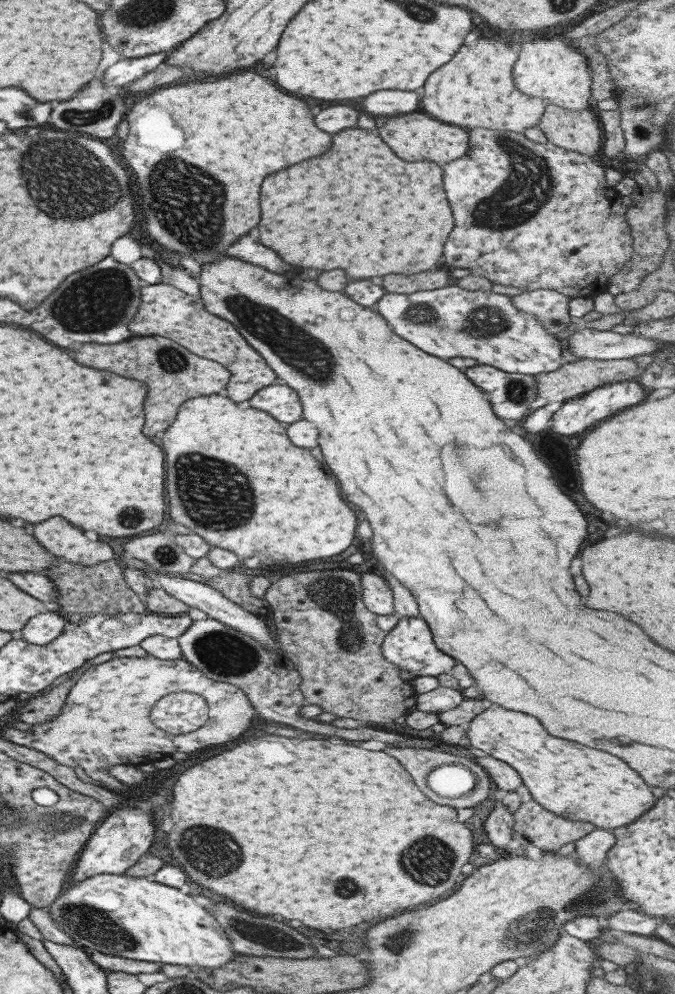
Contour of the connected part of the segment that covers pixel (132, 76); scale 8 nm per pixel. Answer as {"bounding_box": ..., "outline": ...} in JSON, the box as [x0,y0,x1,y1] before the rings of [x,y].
{"bounding_box":[101,52,165,86],"outline":[[[157,52],[141,58],[120,58],[103,72],[101,82],[109,86],[123,86],[126,82],[133,82],[156,69],[159,64],[164,62],[165,57],[165,52]]]}

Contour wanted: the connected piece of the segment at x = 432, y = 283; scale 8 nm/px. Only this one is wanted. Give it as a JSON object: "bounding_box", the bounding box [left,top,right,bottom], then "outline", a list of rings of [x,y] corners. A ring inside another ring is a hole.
{"bounding_box":[381,270,448,294],"outline":[[[427,270],[421,274],[411,274],[411,276],[397,276],[389,274],[381,278],[381,286],[385,293],[411,294],[417,291],[427,291],[432,288],[443,288],[447,286],[448,271]]]}

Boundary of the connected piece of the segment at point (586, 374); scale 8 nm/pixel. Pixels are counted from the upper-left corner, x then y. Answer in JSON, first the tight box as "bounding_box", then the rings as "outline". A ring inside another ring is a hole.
{"bounding_box":[534,358,643,404],"outline":[[[590,358],[576,359],[575,361],[561,365],[551,372],[542,372],[534,375],[536,396],[542,400],[542,404],[549,402],[563,402],[577,397],[597,388],[597,385],[622,381],[639,376],[643,367],[637,366],[631,359],[621,360],[591,360]]]}

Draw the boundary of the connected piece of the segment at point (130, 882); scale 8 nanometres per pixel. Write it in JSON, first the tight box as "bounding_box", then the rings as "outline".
{"bounding_box":[44,874,235,968],"outline":[[[96,874],[63,890],[44,910],[78,946],[109,956],[190,968],[223,967],[235,956],[216,918],[179,889],[147,877]]]}

